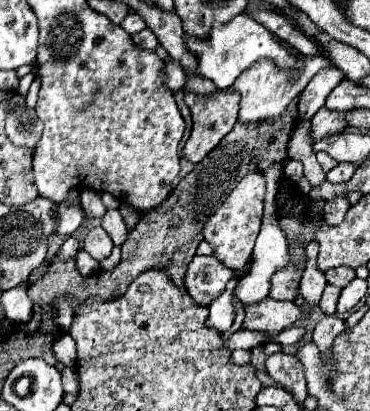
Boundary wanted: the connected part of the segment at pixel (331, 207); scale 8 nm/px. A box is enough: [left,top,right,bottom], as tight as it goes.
[323,196,349,226]

